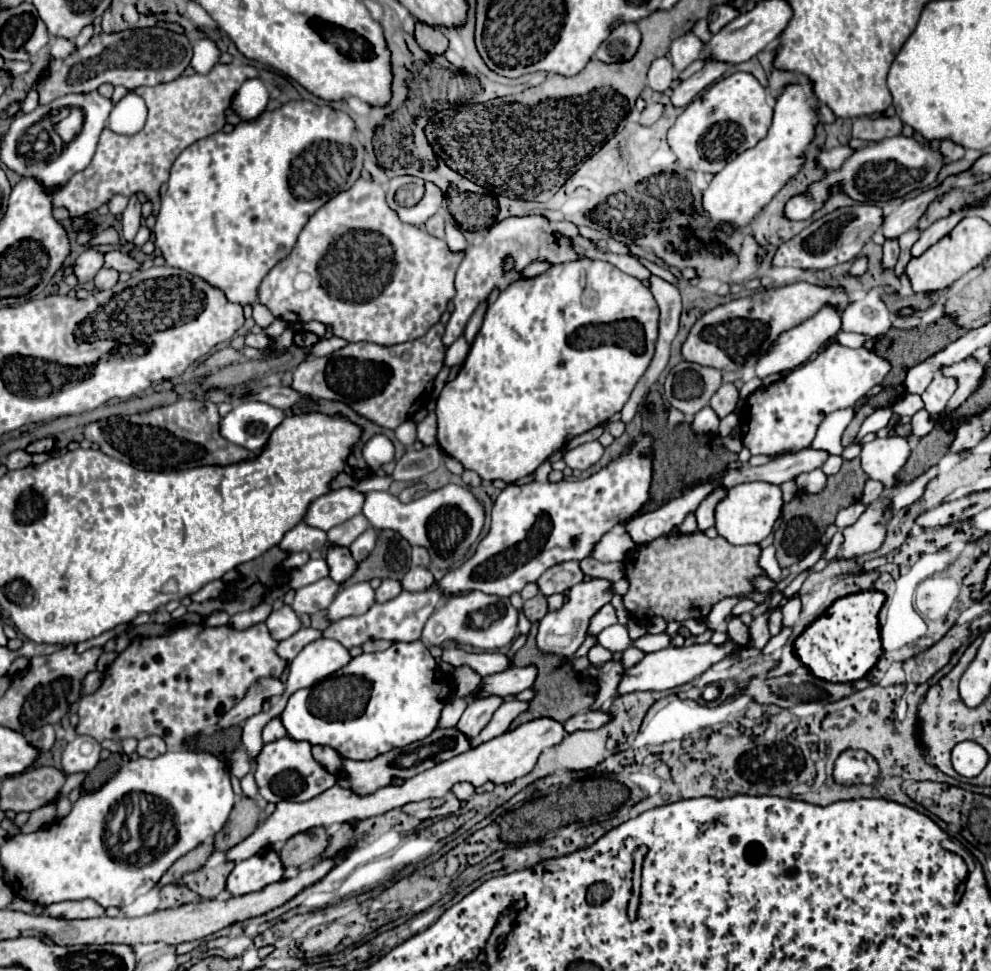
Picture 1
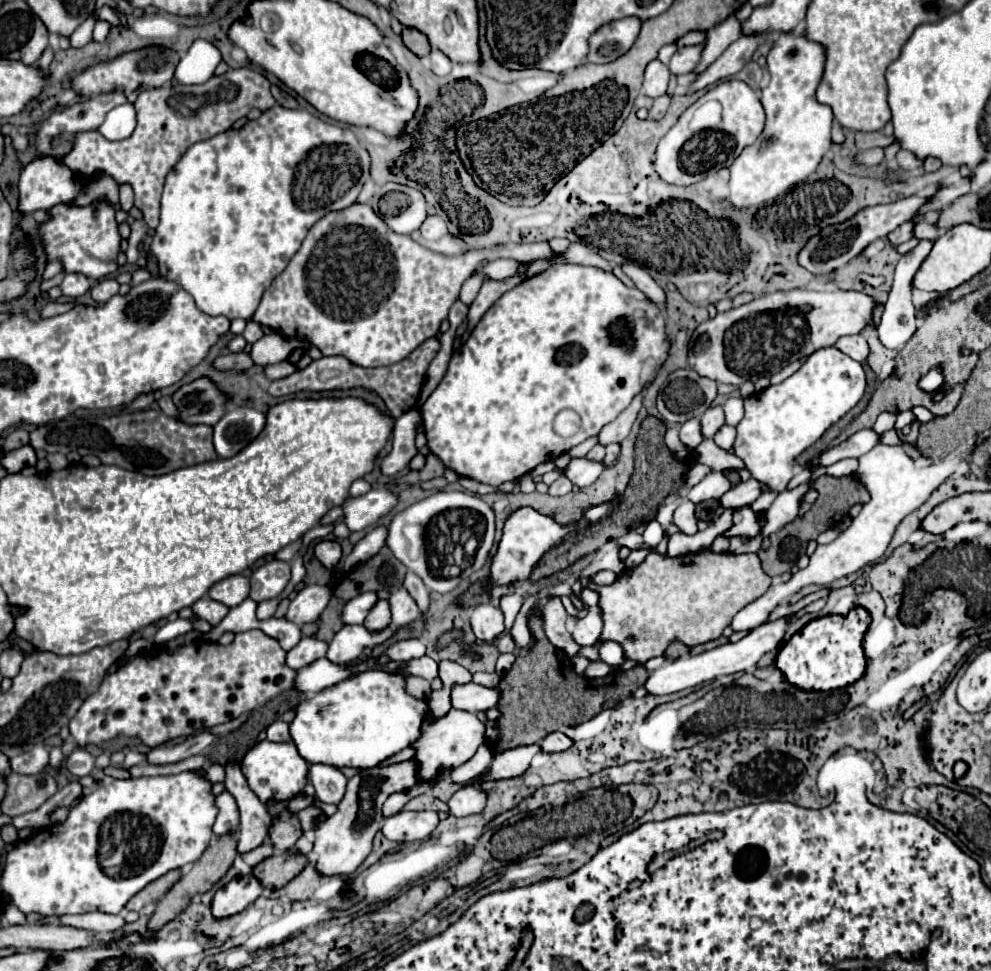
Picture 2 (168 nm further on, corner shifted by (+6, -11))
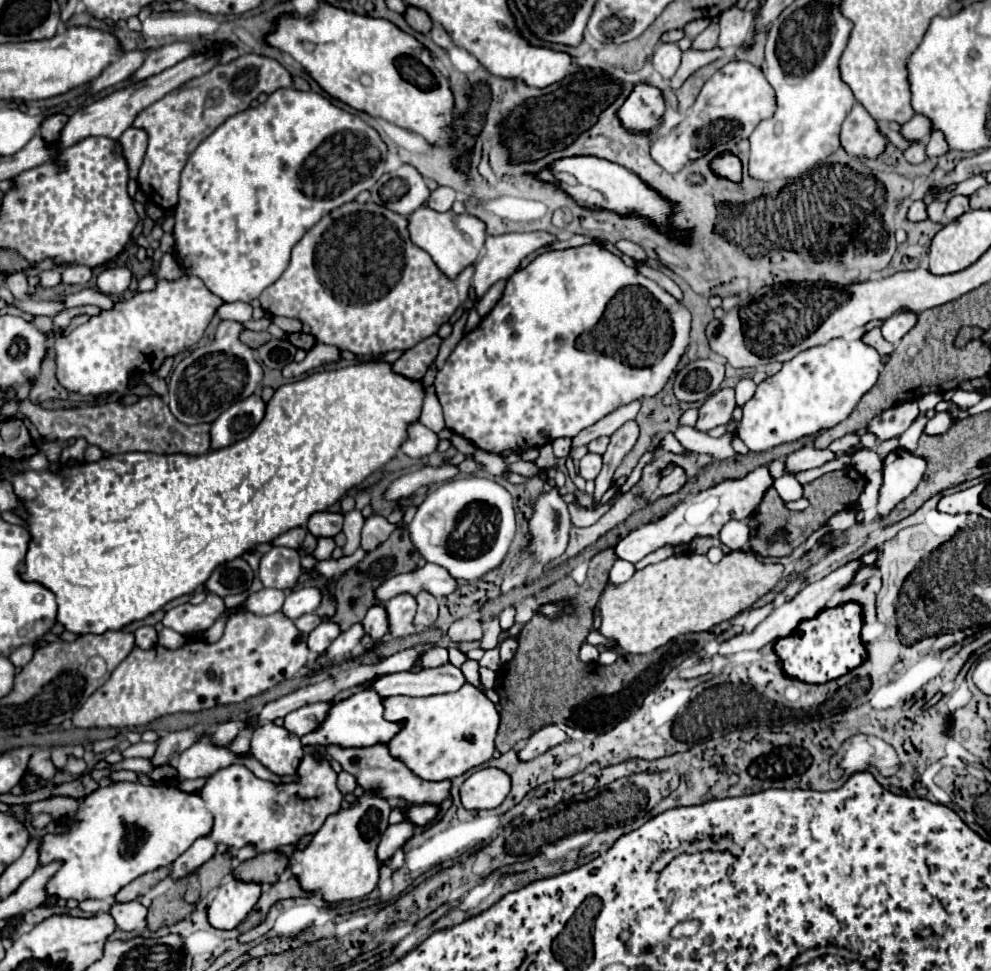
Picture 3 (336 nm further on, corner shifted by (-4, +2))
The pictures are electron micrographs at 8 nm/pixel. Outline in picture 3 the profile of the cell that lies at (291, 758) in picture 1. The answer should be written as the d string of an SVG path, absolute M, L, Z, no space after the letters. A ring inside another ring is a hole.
M272 722L260 724L250 742L250 752L270 772L278 776L294 776L304 756L300 738Z

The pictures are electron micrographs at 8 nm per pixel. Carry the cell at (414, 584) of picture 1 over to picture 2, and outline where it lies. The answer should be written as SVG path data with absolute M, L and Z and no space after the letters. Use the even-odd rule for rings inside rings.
M400 587L396 593L390 595L390 609L392 609L392 625L396 627L404 627L420 615L414 597L404 587Z

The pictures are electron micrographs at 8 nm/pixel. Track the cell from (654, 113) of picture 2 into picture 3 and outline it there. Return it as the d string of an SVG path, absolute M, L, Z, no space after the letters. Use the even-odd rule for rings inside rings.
M714 46L710 50L686 50L682 54L682 64L680 64L678 72L672 78L672 88L678 90L692 72L696 72L698 68L702 68L702 66L706 66L706 64L722 58L722 56L724 56L724 50L718 48L718 46Z

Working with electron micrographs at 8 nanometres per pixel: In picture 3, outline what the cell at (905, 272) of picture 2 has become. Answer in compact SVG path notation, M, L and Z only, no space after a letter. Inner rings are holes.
M900 312L898 316L890 316L890 320L884 320L884 326L882 326L882 336L892 344L896 346L902 336L916 324L916 314L912 312Z

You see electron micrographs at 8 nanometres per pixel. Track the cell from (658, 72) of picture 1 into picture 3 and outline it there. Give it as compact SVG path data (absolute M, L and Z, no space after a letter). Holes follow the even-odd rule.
M658 44L654 50L652 66L664 78L672 78L680 66L680 56L682 56L682 50L678 48L678 44Z

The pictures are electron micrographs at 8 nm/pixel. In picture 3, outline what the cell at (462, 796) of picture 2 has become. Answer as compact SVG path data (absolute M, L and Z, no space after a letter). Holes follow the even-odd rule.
M480 768L462 784L462 804L468 810L488 810L502 804L510 792L510 776L498 768Z

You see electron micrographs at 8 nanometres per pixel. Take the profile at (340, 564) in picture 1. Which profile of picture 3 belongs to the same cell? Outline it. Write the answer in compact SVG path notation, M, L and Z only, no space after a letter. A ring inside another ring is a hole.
M314 512L306 524L314 536L336 536L342 530L342 514L338 512Z

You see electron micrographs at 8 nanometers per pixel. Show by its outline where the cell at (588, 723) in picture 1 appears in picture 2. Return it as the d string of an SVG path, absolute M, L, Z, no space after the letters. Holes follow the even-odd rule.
M556 731L556 733L550 733L544 737L544 741L540 743L544 751L550 751L550 753L558 753L558 751L566 751L570 745L574 745L574 741L570 737L566 737L564 733Z

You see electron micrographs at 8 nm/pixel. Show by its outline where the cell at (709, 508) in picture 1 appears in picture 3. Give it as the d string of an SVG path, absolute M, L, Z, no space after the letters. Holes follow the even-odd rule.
M808 442L804 448L792 452L788 458L786 458L786 468L790 474L794 472L802 472L802 470L810 470L810 468L818 468L826 462L834 460L834 452L830 448L814 448L812 442Z

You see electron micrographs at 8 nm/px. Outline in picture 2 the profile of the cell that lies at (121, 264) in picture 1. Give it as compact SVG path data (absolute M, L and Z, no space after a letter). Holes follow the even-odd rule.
M106 199L88 207L56 205L56 209L50 209L50 215L52 219L40 225L40 235L44 239L48 261L58 257L62 259L64 271L84 273L90 279L102 279L118 269L116 255L120 251L120 233L114 219L114 209Z

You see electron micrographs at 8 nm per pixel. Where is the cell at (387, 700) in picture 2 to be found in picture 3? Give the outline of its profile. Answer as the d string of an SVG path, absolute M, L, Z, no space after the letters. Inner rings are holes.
M356 692L350 698L342 700L342 702L334 702L328 718L322 722L322 726L306 736L300 738L300 742L304 746L328 746L328 744L338 744L338 746L348 746L348 748L360 748L360 746L370 746L370 744L386 744L398 730L402 728L402 724L394 724L394 722L386 722L382 716L382 702L380 696L376 692Z

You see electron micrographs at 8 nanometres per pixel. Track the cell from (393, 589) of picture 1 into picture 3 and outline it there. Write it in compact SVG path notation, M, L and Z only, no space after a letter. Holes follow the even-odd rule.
M374 606L368 610L366 618L362 620L364 632L372 638L372 640L380 640L386 632L388 632L388 624L386 624L386 612L384 606Z

